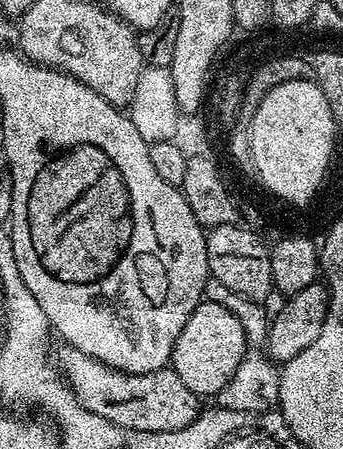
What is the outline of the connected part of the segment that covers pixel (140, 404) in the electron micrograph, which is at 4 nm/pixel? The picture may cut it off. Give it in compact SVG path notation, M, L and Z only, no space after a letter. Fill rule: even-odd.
M64 344L60 353L55 353L54 360L62 373L76 401L86 408L114 422L119 428L132 432L166 432L182 430L198 418L202 409L201 397L195 396L178 378L171 366L165 366L146 374L119 372L90 354L82 354L74 346Z

